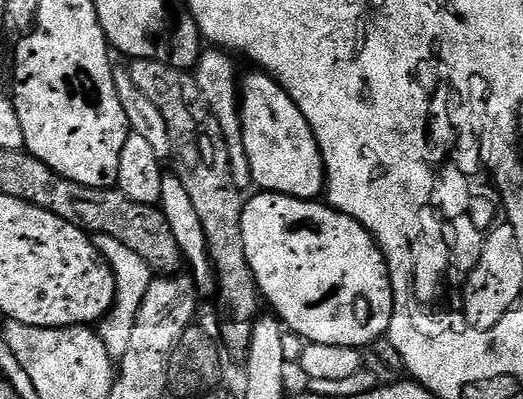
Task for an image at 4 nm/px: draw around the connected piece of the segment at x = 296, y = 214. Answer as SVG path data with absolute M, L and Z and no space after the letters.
M260 191L244 205L242 245L261 296L291 334L318 345L350 345L361 349L387 336L394 309L388 263L371 233L354 217L335 211L324 201Z

